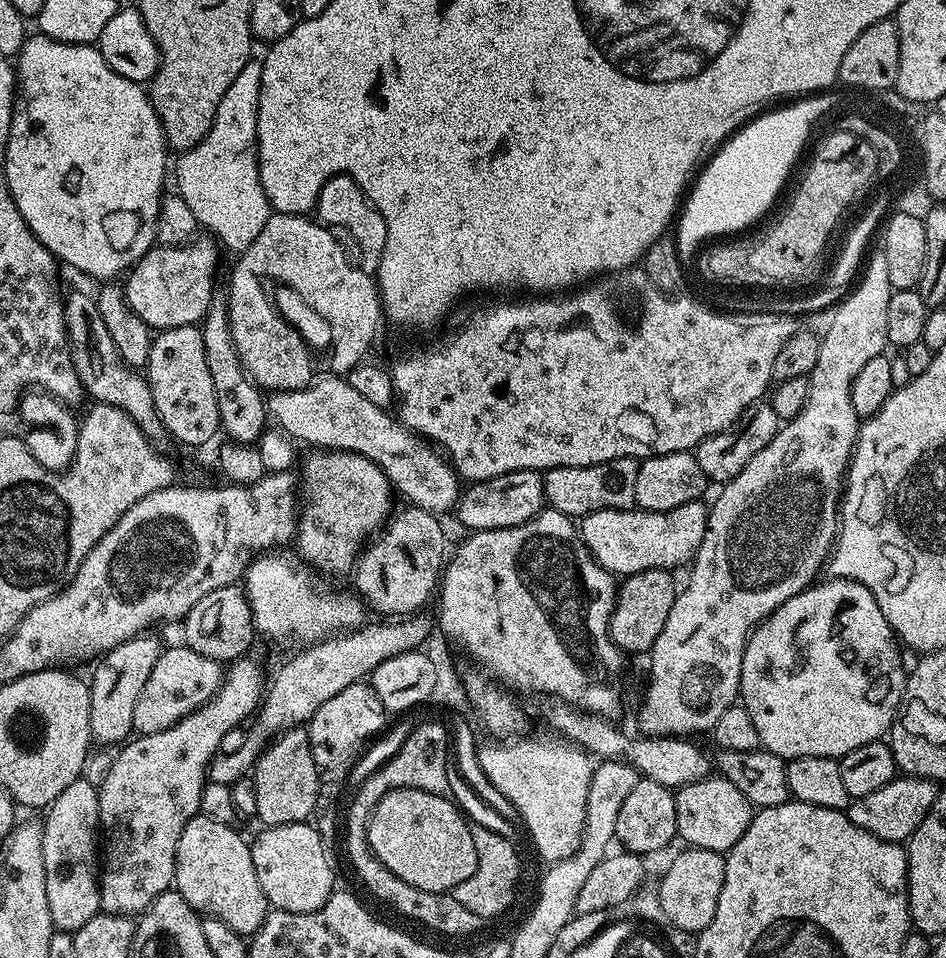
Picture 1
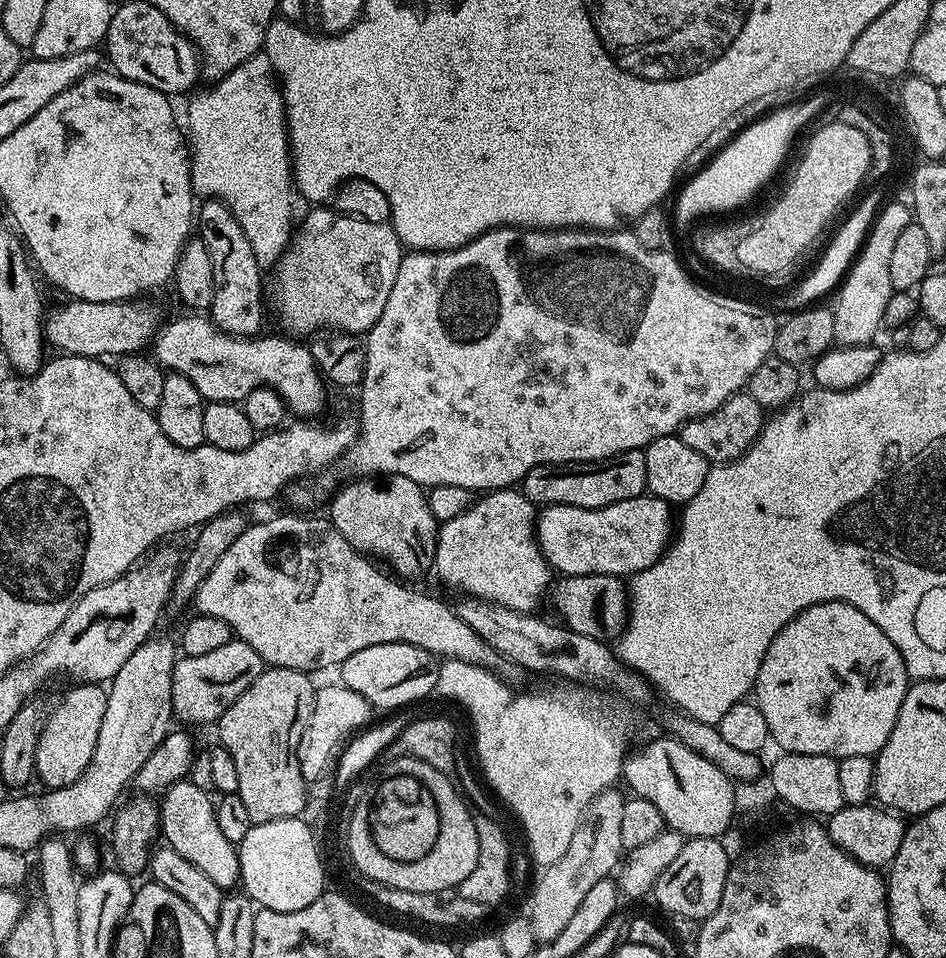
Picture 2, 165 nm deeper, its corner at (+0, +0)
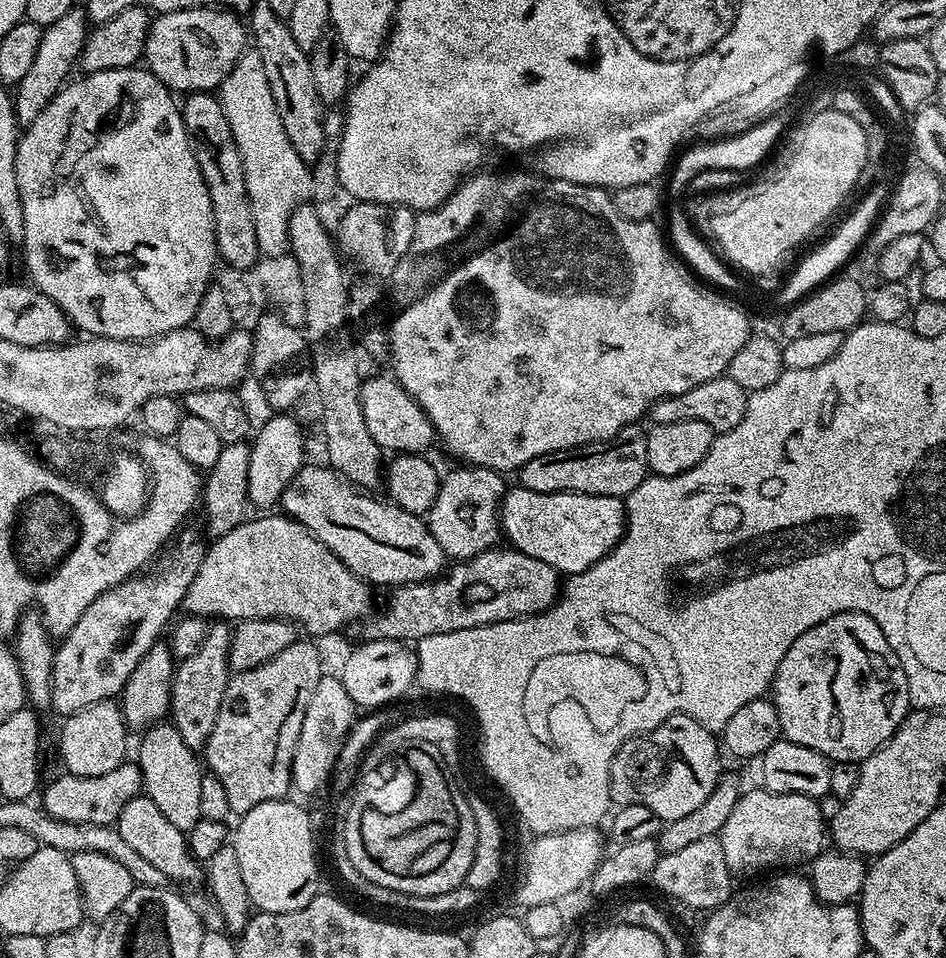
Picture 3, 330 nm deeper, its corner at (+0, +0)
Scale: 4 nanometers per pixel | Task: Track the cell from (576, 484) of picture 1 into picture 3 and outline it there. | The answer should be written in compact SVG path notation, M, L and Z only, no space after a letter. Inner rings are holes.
M639 423L627 424L618 434L596 444L542 454L518 469L519 487L539 492L577 492L627 498L650 475L646 462L647 431Z

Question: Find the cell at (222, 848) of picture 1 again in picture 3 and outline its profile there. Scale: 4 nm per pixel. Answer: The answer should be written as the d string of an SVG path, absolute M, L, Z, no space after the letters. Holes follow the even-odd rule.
M161 722L145 728L141 736L144 737L140 740L140 749L136 755L134 752L134 760L140 767L143 795L151 798L154 806L162 810L163 816L172 825L178 826L178 830L187 834L202 819L198 810L200 787L205 775L201 761L193 748L182 742L182 734L178 734L171 722Z

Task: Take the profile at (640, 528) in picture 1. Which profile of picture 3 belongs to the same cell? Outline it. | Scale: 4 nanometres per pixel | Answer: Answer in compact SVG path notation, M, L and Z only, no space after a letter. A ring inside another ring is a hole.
M513 486L505 491L499 513L503 535L511 547L554 566L561 574L585 572L603 558L626 531L626 504L618 496L539 492Z

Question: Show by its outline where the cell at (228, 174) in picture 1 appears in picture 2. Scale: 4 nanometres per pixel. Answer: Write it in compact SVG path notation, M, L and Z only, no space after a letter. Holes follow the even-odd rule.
M262 50L254 53L250 58L246 58L246 62L242 62L242 66L234 66L234 70L230 70L230 74L226 74L222 77L221 80L215 81L211 86L212 88L208 88L205 92L197 91L192 101L188 104L188 128L186 124L186 132L190 137L190 159L192 161L192 191L195 193L197 197L200 198L211 198L214 200L221 200L222 203L225 204L228 209L234 214L234 218L238 218L238 226L242 226L242 230L246 230L246 238L250 238L250 246L254 246L254 258L258 258L258 266L262 270L272 270L275 269L277 262L280 260L280 255L284 251L288 249L288 245L294 235L294 219L291 216L290 212L290 202L292 195L294 193L294 181L292 178L292 161L290 159L290 149L288 146L288 125L284 118L284 95L280 92L280 85L276 79L276 71L274 70L274 66L270 62L270 58L266 55Z

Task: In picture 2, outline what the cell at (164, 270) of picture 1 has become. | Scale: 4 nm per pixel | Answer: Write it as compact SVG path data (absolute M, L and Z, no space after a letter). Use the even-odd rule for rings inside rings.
M69 299L68 304L47 313L44 321L44 339L52 344L61 353L70 356L91 356L93 358L119 358L130 356L144 350L144 347L153 343L154 337L162 327L160 312L152 304L147 304L147 299L115 300L114 302L86 302L85 300Z

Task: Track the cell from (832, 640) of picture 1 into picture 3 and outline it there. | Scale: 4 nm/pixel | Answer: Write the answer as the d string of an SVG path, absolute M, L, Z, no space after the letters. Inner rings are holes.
M862 612L834 614L832 617L826 618L825 621L818 622L812 629L806 630L804 634L793 642L793 645L787 650L785 657L782 658L781 664L777 668L776 677L772 680L770 699L778 710L780 734L783 739L798 742L798 746L810 746L810 750L818 750L818 754L825 756L829 762L837 764L859 765L866 758L870 758L870 754L874 754L895 734L898 726L906 719L910 711L906 674L902 670L894 650L890 650L890 642L886 642L886 634L882 634L878 622L874 622L874 618L870 618Z

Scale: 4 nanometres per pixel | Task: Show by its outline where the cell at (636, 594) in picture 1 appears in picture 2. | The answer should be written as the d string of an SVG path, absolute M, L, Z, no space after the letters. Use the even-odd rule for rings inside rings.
M560 576L550 589L550 604L551 600L553 610L561 616L563 627L595 640L615 641L628 625L629 598L625 581L619 576Z

